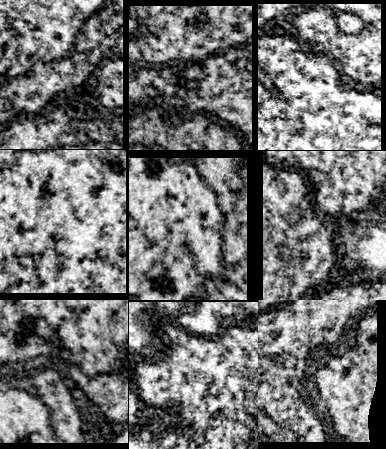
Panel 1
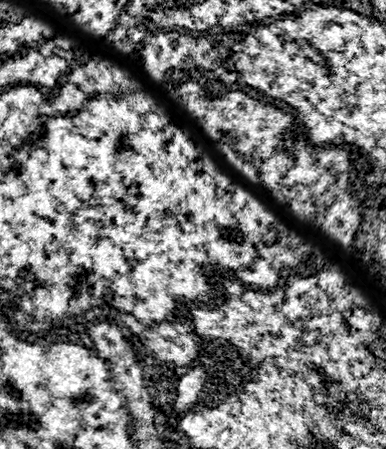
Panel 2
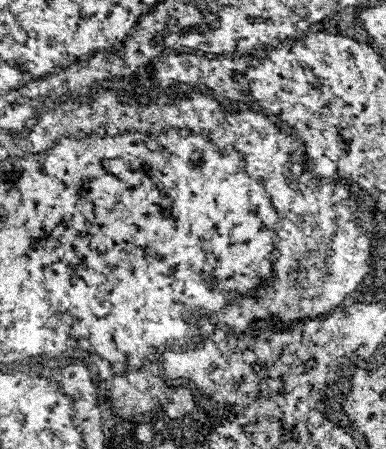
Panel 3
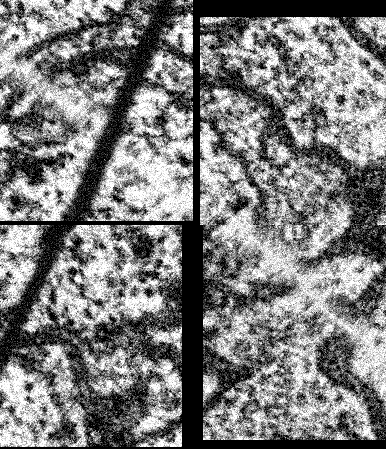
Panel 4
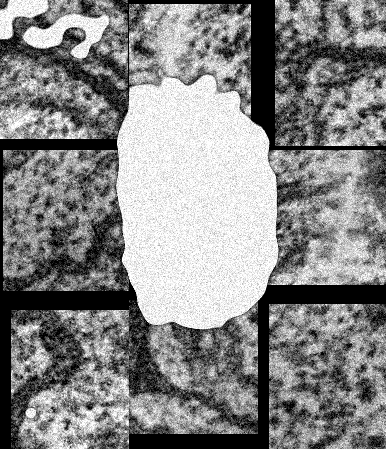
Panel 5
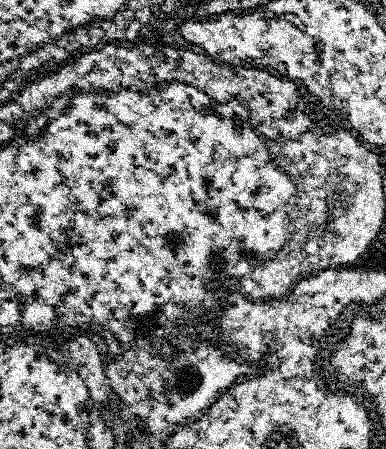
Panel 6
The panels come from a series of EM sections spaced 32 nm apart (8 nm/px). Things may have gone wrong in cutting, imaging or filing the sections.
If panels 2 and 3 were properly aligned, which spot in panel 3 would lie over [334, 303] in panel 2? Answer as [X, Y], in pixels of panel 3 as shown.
[296, 358]

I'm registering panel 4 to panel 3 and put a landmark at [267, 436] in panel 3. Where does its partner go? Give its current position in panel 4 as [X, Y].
[275, 399]

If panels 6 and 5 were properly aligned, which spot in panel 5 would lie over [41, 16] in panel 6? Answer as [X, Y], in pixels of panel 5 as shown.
[118, 37]

